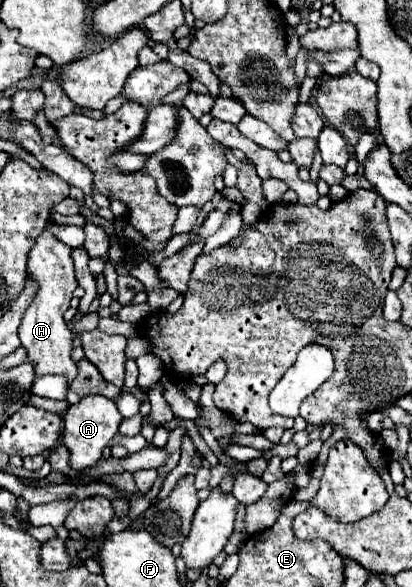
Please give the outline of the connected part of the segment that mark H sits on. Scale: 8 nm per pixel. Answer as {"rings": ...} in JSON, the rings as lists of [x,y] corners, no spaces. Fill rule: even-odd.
{"rings":[[[47,229],[37,237],[35,247],[29,253],[27,271],[35,281],[39,283],[39,291],[25,311],[21,325],[19,325],[19,339],[21,347],[27,351],[27,361],[31,361],[35,367],[35,375],[63,375],[67,377],[67,383],[71,383],[77,375],[77,365],[71,359],[73,349],[73,333],[67,329],[67,323],[63,319],[63,313],[69,309],[69,301],[73,297],[73,289],[77,287],[75,275],[73,275],[73,261],[71,261],[71,247],[55,239]]]}

